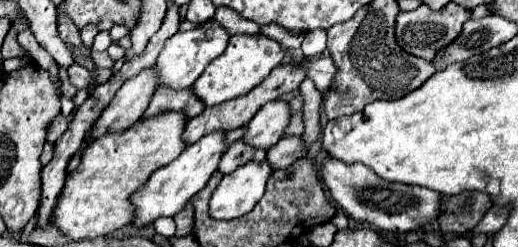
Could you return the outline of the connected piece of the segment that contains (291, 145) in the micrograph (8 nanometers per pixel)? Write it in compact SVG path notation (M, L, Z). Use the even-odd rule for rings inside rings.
M289 135L283 137L275 147L271 147L267 151L267 159L271 161L273 169L281 169L281 167L289 167L291 163L295 163L301 157L307 157L309 149L303 141L303 137L299 135Z

